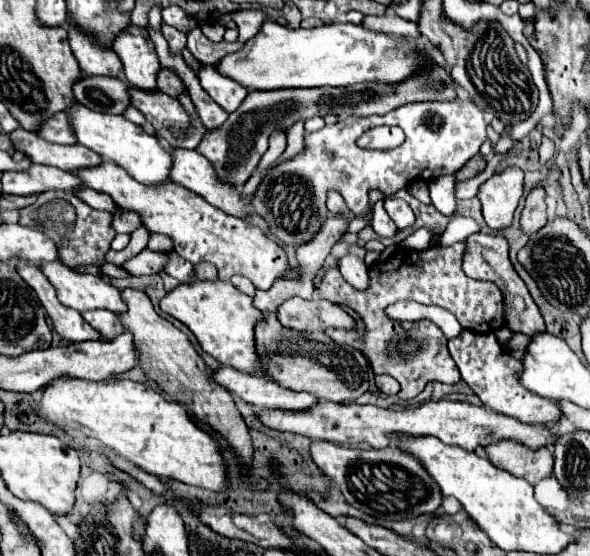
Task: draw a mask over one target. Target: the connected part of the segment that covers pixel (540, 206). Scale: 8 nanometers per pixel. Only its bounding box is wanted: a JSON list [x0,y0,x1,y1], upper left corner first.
[522,187,548,235]

